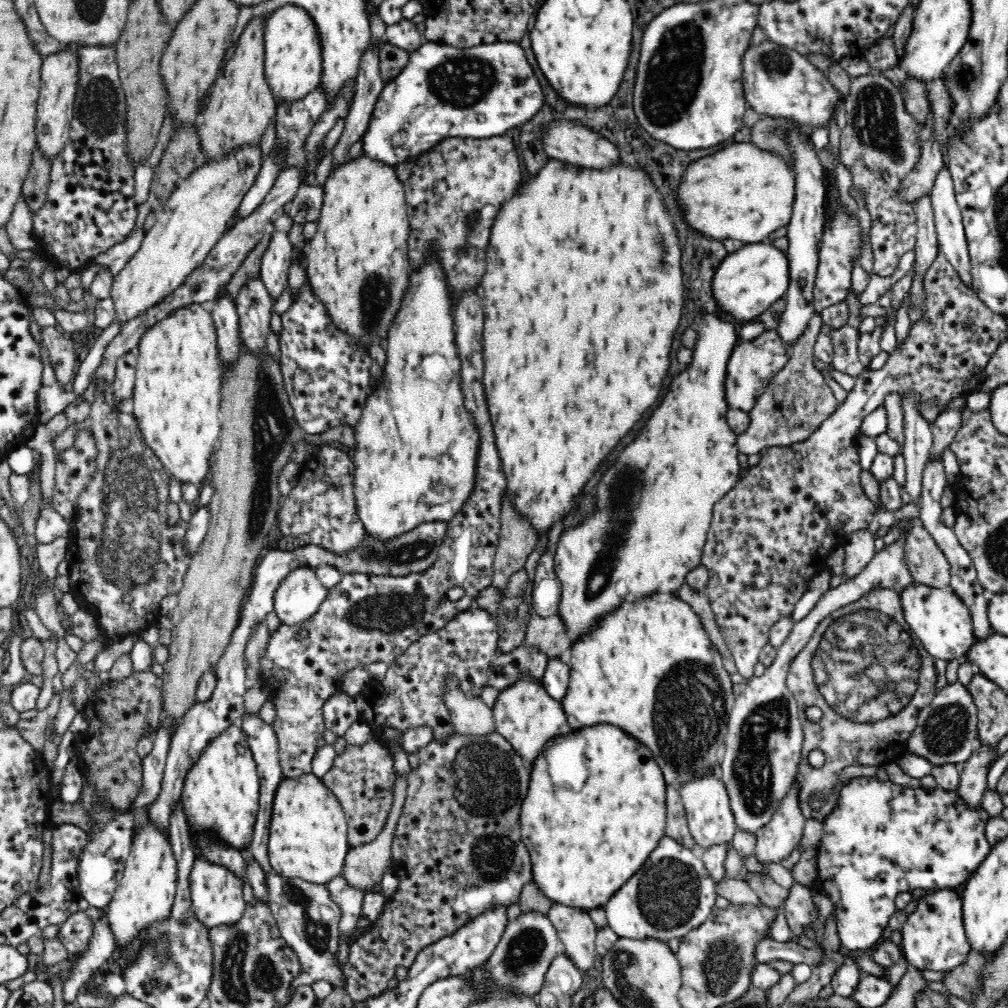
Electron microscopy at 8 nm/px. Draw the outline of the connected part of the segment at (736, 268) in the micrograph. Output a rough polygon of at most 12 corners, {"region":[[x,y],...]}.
{"region":[[746,243],[716,268],[717,308],[738,324],[783,298],[786,253]]}

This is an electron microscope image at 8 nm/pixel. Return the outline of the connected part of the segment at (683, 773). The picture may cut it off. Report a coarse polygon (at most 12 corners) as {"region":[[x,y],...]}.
{"region":[[660,589],[574,639],[573,729],[620,726],[667,786],[716,765],[737,694]]}

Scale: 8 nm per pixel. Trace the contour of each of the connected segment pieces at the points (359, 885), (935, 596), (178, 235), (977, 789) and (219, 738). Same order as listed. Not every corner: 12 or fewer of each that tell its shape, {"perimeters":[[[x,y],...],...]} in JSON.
{"perimeters":[[[406,773],[395,780],[384,830],[351,847],[342,875],[369,892],[391,867],[392,833],[403,811]],[[949,589],[900,592],[904,617],[933,659],[966,659],[969,608]],[[260,141],[178,184],[111,284],[123,325],[205,261],[261,169]],[[984,741],[960,765],[957,791],[980,805],[998,747]],[[242,726],[197,754],[180,798],[192,831],[250,846],[260,777]]]}

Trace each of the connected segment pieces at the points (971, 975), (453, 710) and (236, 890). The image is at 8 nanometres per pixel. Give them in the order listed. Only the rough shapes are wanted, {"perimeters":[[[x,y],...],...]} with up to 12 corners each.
{"perimeters":[[[972,950],[966,962],[946,971],[943,990],[970,1000],[983,957]],[[456,673],[441,684],[456,731],[494,731],[492,709],[480,696],[466,695]],[[198,856],[189,884],[208,929],[234,924],[247,904],[234,869]]]}

